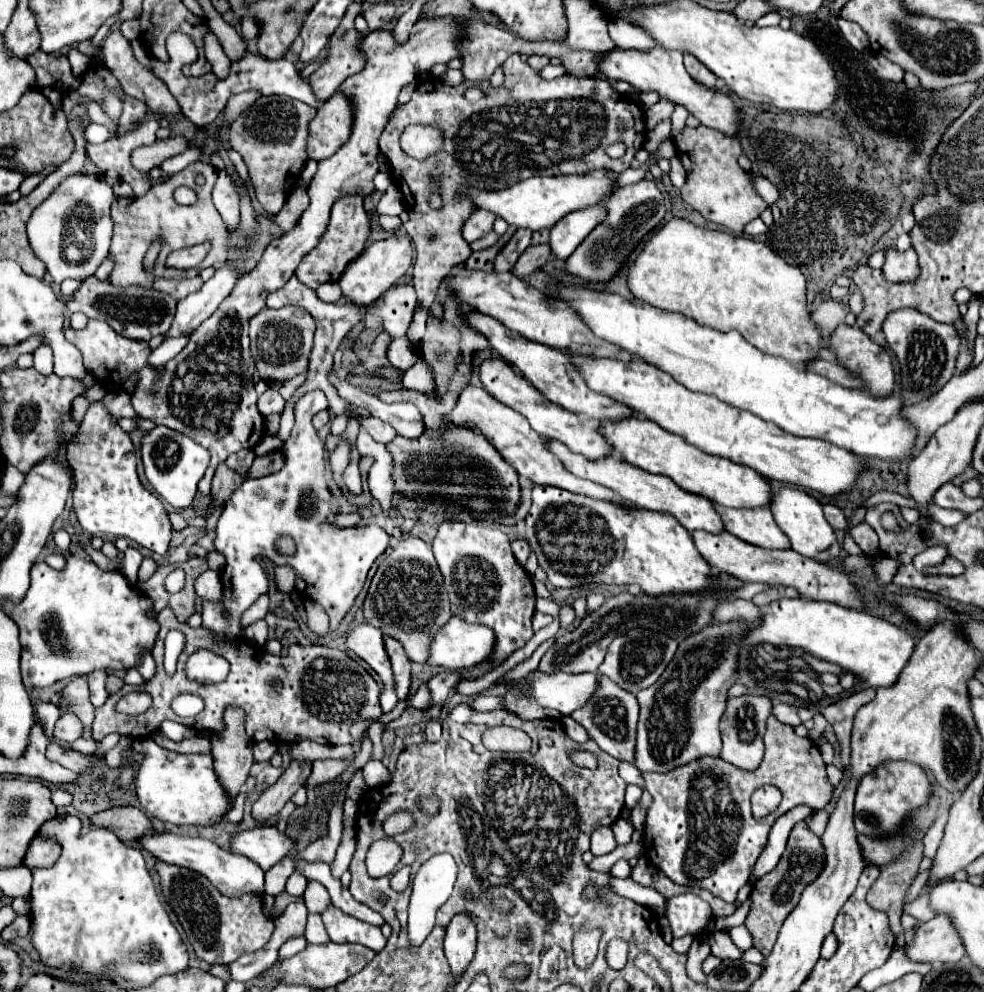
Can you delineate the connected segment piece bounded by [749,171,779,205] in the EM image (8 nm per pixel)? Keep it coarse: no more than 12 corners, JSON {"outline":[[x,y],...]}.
{"outline":[[751,173],[753,187],[761,199],[773,205],[777,187],[763,175]]}

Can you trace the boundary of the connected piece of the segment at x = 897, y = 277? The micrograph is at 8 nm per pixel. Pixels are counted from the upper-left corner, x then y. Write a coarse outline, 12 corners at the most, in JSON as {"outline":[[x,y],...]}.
{"outline":[[885,249],[883,273],[889,281],[919,275],[915,251]]}

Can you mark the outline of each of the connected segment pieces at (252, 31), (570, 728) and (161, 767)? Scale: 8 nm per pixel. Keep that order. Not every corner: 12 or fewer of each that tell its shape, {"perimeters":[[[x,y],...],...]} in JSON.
{"perimeters":[[[251,17],[241,21],[243,39],[255,39],[259,25]],[[563,717],[567,735],[577,743],[589,741],[583,725],[571,717]],[[153,739],[135,777],[141,807],[175,825],[213,825],[233,807],[211,755]]]}

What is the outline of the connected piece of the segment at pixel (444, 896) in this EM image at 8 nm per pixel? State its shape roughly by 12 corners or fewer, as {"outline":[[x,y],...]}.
{"outline":[[433,855],[413,879],[407,939],[421,945],[451,897],[457,863]]}

